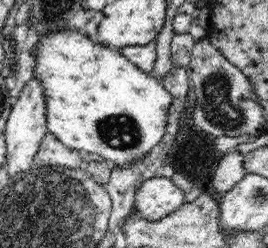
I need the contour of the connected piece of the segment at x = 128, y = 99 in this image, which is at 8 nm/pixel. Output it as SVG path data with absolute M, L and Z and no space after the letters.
M72 26L43 36L38 47L34 77L44 85L49 131L65 147L78 152L85 150L110 165L125 167L145 159L164 138L167 133L168 111L174 97L163 87L161 79L139 69L119 51L101 43L93 43L83 30L73 30Z

